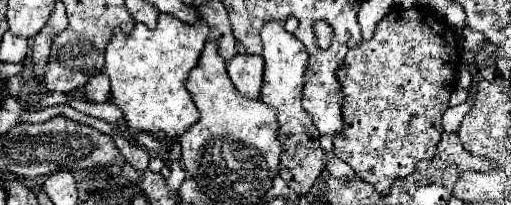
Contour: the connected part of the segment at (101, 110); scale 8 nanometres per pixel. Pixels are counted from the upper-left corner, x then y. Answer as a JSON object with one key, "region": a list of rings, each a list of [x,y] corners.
{"region":[[[67,93],[65,97],[67,97],[67,103],[69,103],[73,109],[77,109],[77,111],[81,111],[81,113],[85,113],[85,115],[103,119],[103,121],[107,121],[107,123],[119,123],[119,125],[123,125],[123,113],[121,113],[111,101],[97,105],[97,103],[85,101],[85,99],[77,99],[73,93]]]}

